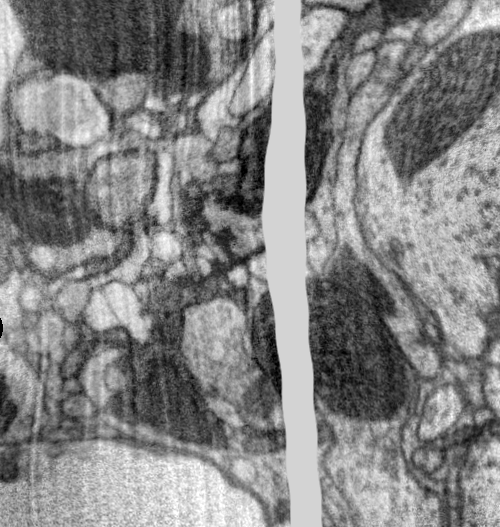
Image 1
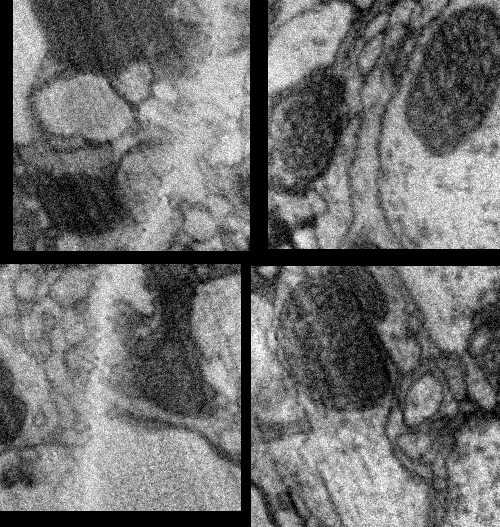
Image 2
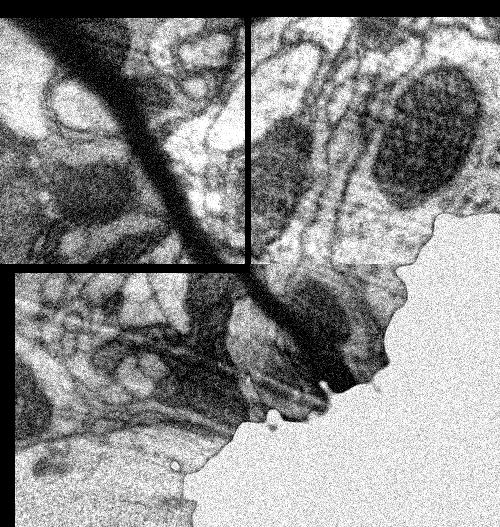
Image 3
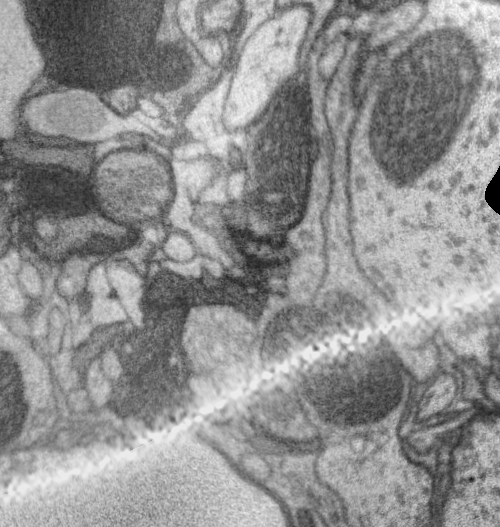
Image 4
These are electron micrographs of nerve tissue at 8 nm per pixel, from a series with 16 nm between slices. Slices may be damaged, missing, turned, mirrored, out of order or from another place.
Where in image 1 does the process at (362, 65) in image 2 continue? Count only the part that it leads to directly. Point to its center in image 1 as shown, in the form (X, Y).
(359, 69)

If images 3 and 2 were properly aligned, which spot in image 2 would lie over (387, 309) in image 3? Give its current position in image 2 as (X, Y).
(422, 286)

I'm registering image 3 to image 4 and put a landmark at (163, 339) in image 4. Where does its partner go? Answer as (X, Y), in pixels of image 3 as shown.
(208, 344)

